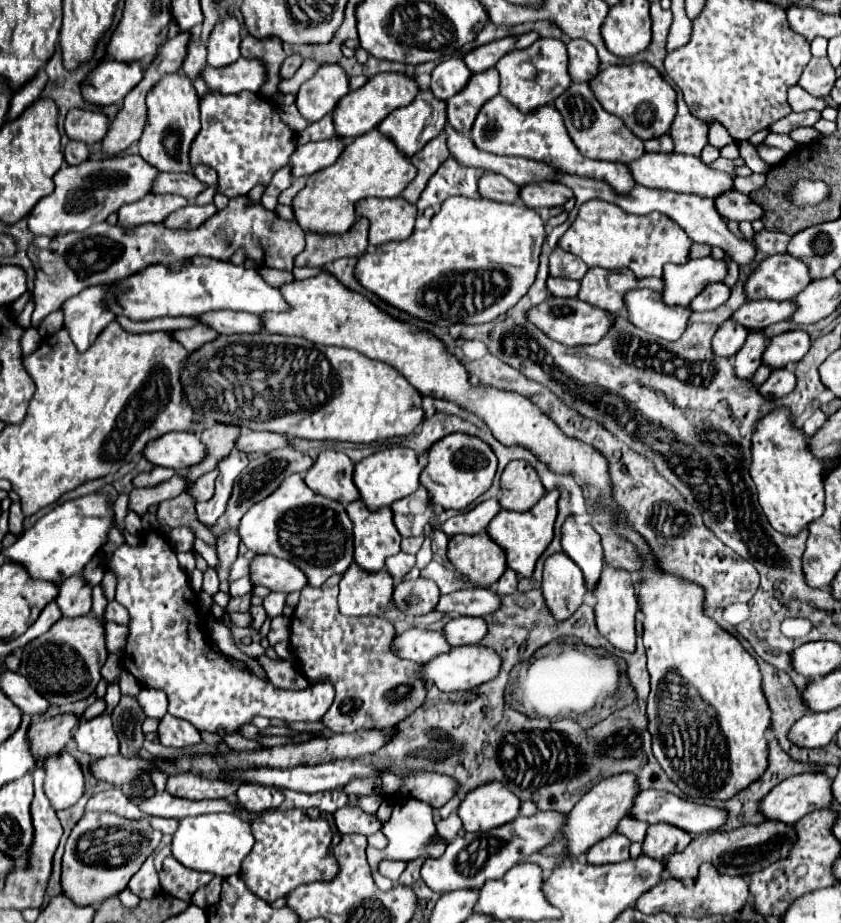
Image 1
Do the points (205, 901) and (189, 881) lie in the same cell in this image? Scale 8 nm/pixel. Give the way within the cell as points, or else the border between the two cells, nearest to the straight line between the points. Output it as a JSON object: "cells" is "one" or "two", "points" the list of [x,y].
{"cells":"two","points":[[190,902],[191,896],[194,896],[194,893],[199,888],[202,888],[203,886],[206,886],[208,883],[210,883],[214,876]]}

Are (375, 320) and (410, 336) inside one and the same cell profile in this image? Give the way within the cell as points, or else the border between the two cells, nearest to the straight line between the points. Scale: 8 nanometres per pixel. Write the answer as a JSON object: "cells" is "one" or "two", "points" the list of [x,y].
{"cells":"one","points":[[393,329]]}

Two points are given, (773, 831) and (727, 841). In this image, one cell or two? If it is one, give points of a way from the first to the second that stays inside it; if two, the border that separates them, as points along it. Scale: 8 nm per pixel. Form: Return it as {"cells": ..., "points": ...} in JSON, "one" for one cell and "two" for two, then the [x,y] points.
{"cells":"one","points":[[750,839]]}

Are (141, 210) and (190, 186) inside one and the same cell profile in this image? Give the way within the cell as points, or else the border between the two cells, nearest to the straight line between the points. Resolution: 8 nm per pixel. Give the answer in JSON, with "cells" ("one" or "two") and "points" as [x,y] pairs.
{"cells":"two","points":[[150,193],[172,194],[182,196],[183,198],[186,198],[189,202]]}

